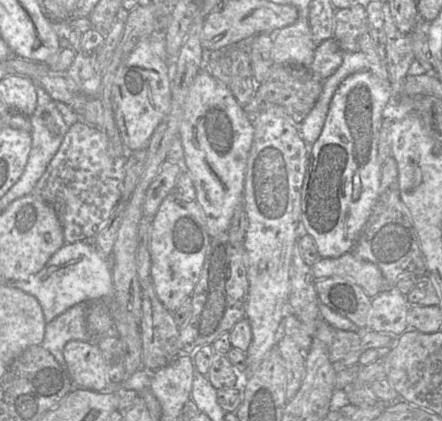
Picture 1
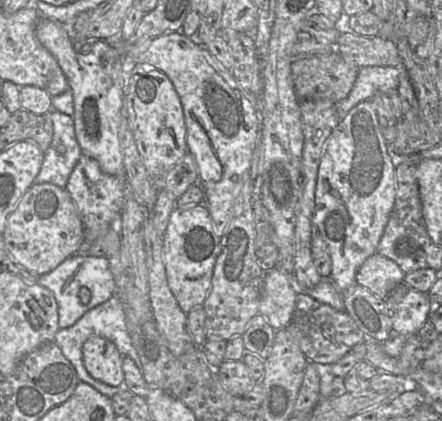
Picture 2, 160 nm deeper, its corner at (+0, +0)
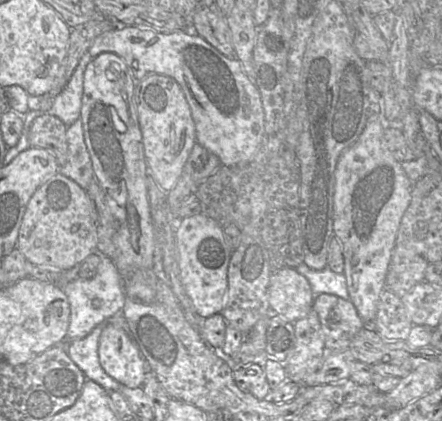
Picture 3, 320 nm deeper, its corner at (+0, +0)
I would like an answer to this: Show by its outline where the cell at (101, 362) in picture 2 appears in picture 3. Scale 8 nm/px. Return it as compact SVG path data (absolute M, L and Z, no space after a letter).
M106 326L98 341L99 363L114 380L130 388L141 387L149 371L147 361L122 329Z

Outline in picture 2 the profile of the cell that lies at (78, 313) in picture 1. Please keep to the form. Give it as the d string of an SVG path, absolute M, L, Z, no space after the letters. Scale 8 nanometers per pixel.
M116 292L106 302L87 311L74 325L68 328L60 328L55 334L53 340L53 343L55 343L61 349L63 355L75 368L79 381L91 385L103 395L111 398L114 394L123 391L125 387L110 386L94 379L88 373L83 363L82 346L88 338L93 336L101 336L111 341L116 346L122 356L128 356L134 361L137 368L143 374L143 366L141 360L132 344L132 339L127 328L125 311L120 297Z

